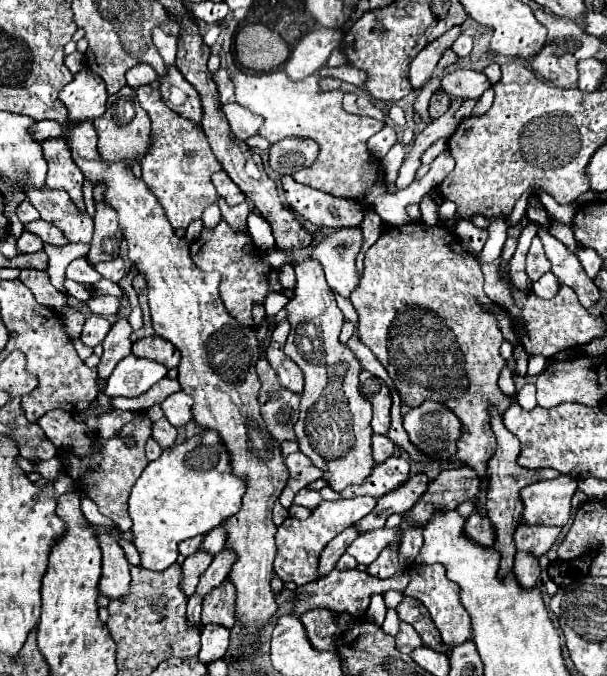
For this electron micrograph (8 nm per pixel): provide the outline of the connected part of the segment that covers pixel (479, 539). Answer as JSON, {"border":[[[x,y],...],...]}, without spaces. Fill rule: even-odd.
{"border":[[[473,512],[467,522],[465,522],[465,528],[463,528],[465,536],[469,540],[473,540],[475,544],[479,546],[485,546],[485,548],[491,548],[493,546],[493,526],[489,522],[489,518],[483,518],[481,514]]]}

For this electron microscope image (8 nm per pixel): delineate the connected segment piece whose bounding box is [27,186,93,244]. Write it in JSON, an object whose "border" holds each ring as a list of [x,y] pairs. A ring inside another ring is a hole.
{"border":[[[27,190],[29,202],[41,214],[41,220],[55,224],[69,242],[89,244],[93,236],[93,220],[87,214],[79,214],[71,198],[63,190]]]}

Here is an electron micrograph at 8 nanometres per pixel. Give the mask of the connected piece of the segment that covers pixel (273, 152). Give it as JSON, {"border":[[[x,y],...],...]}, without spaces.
{"border":[[[285,138],[269,148],[269,164],[277,174],[293,174],[317,160],[317,142],[309,138]]]}

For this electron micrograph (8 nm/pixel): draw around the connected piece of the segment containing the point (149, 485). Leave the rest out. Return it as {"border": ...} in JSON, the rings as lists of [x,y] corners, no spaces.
{"border":[[[203,432],[183,444],[175,444],[163,454],[149,462],[147,468],[137,478],[129,494],[129,516],[133,520],[133,544],[141,556],[141,566],[149,570],[165,570],[169,568],[179,556],[179,542],[191,536],[203,534],[205,530],[213,530],[223,520],[233,516],[241,508],[241,498],[245,494],[245,480],[233,476],[229,468],[229,454],[221,444],[217,432]]]}

